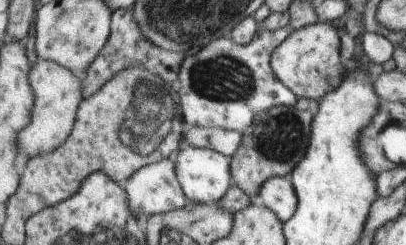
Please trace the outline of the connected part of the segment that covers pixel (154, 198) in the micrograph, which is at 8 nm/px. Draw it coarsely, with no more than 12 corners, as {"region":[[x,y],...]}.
{"region":[[176,159],[145,166],[125,189],[138,217],[190,203]]}

